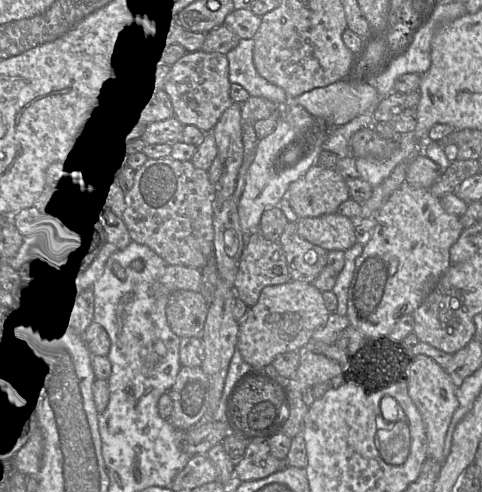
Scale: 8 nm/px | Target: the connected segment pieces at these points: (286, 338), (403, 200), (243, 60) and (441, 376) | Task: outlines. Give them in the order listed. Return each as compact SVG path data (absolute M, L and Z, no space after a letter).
M290 280L289 282L285 284L267 286L263 288L263 290L261 291L257 303L248 309L248 312L246 316L244 317L244 319L239 322L239 332L238 332L236 348L240 351L244 361L246 361L248 364L252 366L251 369L263 369L266 365L270 364L278 354L282 354L282 353L290 352L290 351L298 351L300 348L306 345L309 341L311 341L313 334L318 329L320 329L321 327L325 325L330 314L331 313L327 310L325 306L322 292L318 290L313 285L313 283L310 284L310 283Z
M403 184L374 216L376 226L355 261L346 316L368 339L388 336L400 319L423 303L450 267L450 247L464 229L460 217L447 213L429 189Z
M241 39L226 56L229 62L229 81L244 87L250 96L266 98L279 106L289 103L285 91L259 75L253 61L254 39Z
M417 355L408 368L408 393L416 406L425 426L427 436L427 458L444 462L443 450L448 427L452 416L459 406L453 384L447 372L432 358Z

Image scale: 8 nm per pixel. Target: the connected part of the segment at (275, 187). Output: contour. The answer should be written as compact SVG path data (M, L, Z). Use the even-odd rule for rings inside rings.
M280 118L274 131L259 140L253 162L246 174L245 187L238 200L238 214L242 232L247 239L259 231L262 214L265 210L279 205L280 201L286 198L290 185L304 175L313 165L316 164L321 147L317 147L307 158L301 161L296 167L284 172L275 172L272 168L272 161L279 150L296 135L291 125Z

